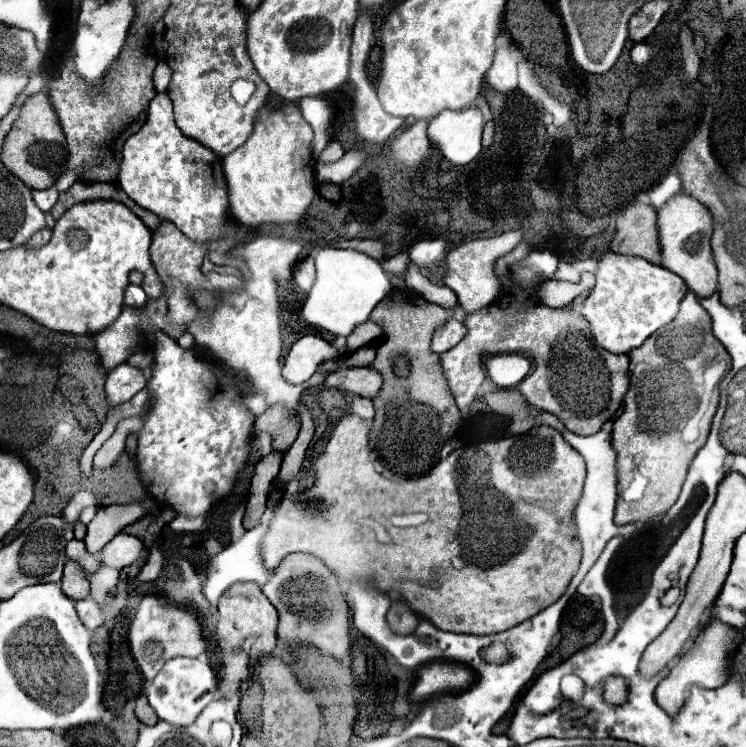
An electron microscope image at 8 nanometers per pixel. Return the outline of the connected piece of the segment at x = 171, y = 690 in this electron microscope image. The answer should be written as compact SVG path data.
M172 658L150 682L146 694L148 704L160 720L176 728L184 728L192 724L198 714L216 698L216 670L208 658Z

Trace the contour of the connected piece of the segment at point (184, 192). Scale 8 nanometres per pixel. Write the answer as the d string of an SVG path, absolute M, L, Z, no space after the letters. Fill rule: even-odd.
M162 92L154 96L146 124L126 140L122 156L118 184L138 206L148 208L158 218L170 220L194 242L210 242L234 234L232 228L224 224L228 190L222 162L212 150L180 132L168 94Z

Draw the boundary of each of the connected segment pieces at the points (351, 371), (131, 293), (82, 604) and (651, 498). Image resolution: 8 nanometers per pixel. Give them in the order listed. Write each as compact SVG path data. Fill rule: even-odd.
M366 366L366 368L344 368L344 370L328 374L324 384L328 388L338 388L338 390L346 390L352 394L372 398L378 394L378 390L382 386L382 378L370 366Z
M130 284L126 290L124 290L124 304L126 306L142 306L146 302L146 292L140 288L140 286L134 286Z
M86 598L86 600L76 602L76 612L78 612L82 624L86 624L90 630L102 626L102 622L104 622L102 610L100 610L100 606L92 598Z
M688 292L680 302L680 310L676 318L654 332L640 348L634 348L630 354L630 388L624 396L624 412L620 418L614 420L612 430L612 446L618 454L618 504L616 504L616 524L628 522L646 522L654 516L660 516L670 510L676 502L680 488L686 478L688 464L694 460L696 452L706 444L710 434L712 416L718 406L718 392L710 390L706 396L706 382L704 382L704 368L714 360L726 362L730 368L730 356L726 348L712 336L710 332L710 318L700 308L696 294Z

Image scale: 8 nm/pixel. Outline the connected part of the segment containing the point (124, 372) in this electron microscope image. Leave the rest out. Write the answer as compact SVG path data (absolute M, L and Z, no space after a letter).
M128 362L116 366L108 372L106 378L106 394L108 404L116 406L122 402L128 402L136 392L140 392L146 386L146 378L140 368L130 366Z

